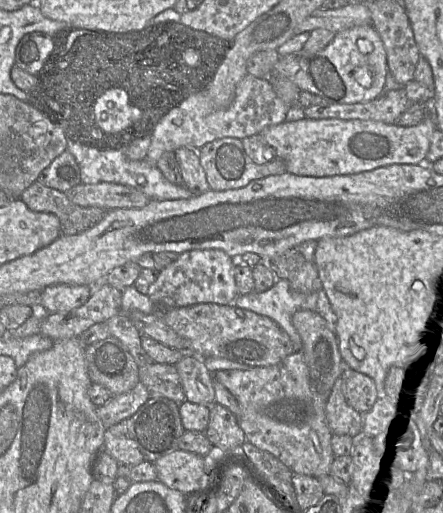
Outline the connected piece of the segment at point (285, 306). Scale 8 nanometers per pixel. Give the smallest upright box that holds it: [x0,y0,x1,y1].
[232,279,337,351]

